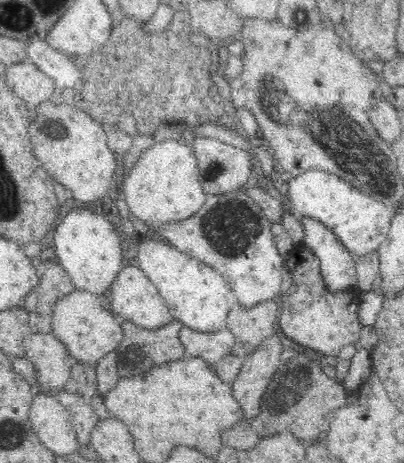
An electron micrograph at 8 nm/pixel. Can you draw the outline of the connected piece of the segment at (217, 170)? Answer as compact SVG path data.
M196 137L191 146L198 161L202 189L207 195L238 192L249 185L251 180L249 175L256 162L251 154L244 154L246 150L211 137Z

